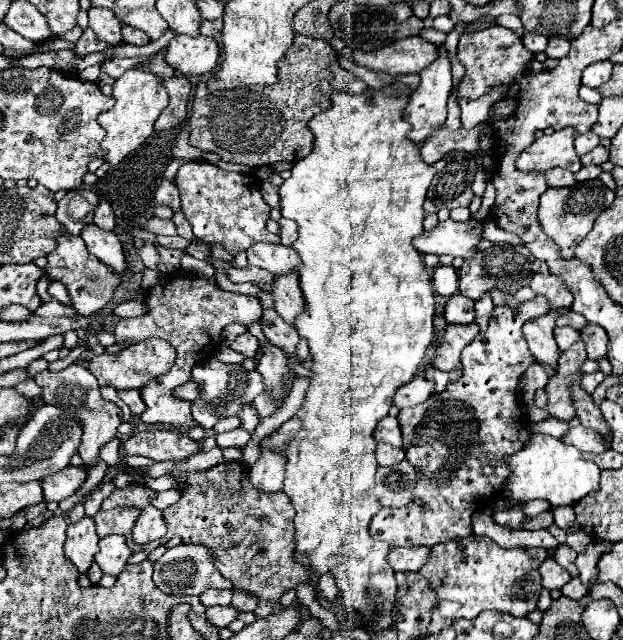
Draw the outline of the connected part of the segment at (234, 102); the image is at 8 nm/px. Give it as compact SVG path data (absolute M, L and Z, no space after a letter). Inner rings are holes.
M304 35L294 37L294 45L288 49L288 55L280 61L278 73L280 73L280 81L276 85L254 85L249 88L250 93L244 91L242 87L208 93L206 83L198 83L194 91L194 105L192 105L194 113L188 121L190 143L202 151L218 153L222 161L242 163L250 167L262 167L276 161L294 163L312 151L312 131L308 129L308 121L316 113L322 113L324 109L328 109L330 95L334 91L362 93L366 89L366 85L356 75L352 75L350 71L346 71L344 67L336 63L336 53L328 41L304 37Z

